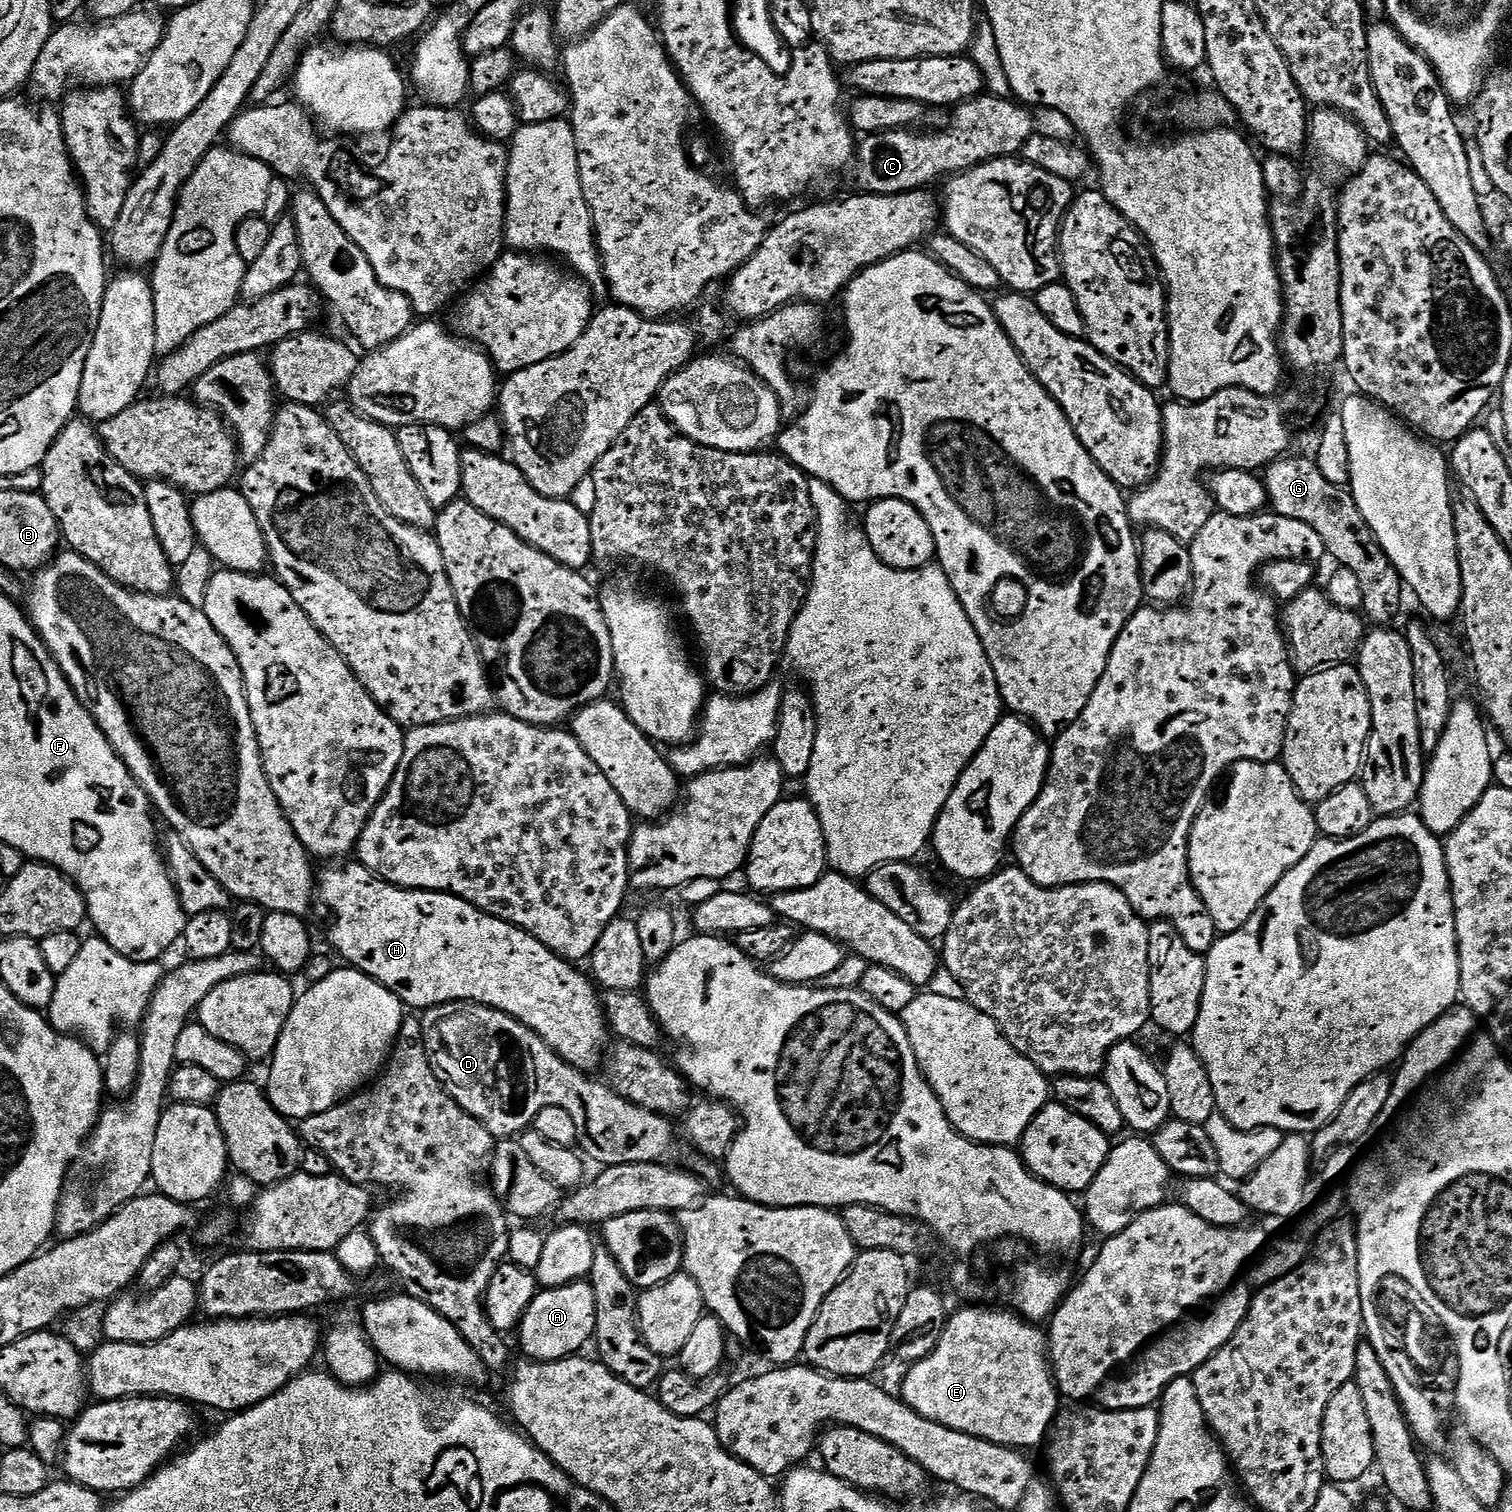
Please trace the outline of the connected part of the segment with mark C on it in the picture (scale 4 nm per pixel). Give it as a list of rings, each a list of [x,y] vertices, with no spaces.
[[[980,94],[975,99],[955,105],[951,112],[952,121],[941,132],[916,132],[920,130],[909,130],[905,127],[865,135],[861,139],[864,141],[861,144],[859,141],[854,152],[856,180],[864,187],[861,189],[865,193],[878,196],[897,196],[900,192],[914,192],[925,186],[932,186],[928,184],[934,183],[935,180],[943,181],[945,178],[966,172],[969,168],[985,164],[987,160],[1019,153],[1023,144],[1034,134],[1033,113],[1027,107],[1017,106],[1011,99]]]

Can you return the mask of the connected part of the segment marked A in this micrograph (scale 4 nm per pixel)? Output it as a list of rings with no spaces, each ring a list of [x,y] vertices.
[[[577,1282],[565,1288],[537,1291],[518,1325],[520,1348],[532,1362],[562,1360],[579,1353],[584,1343],[593,1339],[596,1330],[596,1299],[591,1283]]]

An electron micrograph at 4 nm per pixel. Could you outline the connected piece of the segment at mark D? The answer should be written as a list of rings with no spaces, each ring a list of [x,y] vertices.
[[[457,1002],[454,1004],[440,1004],[436,1008],[427,1009],[423,1013],[422,1023],[424,1026],[424,1045],[428,1051],[428,1055],[432,1057],[432,1069],[436,1072],[436,1077],[440,1079],[440,1083],[443,1084],[445,1090],[448,1091],[448,1097],[459,1108],[466,1110],[466,1114],[474,1117],[493,1138],[519,1137],[525,1130],[531,1129],[534,1118],[538,1118],[538,1114],[542,1114],[542,1110],[546,1110],[546,1106],[562,1106],[562,1110],[566,1110],[569,1112],[570,1118],[574,1118],[574,1126],[578,1126],[576,1143],[579,1151],[589,1161],[591,1161],[590,1159],[597,1160],[600,1166],[613,1168],[614,1166],[622,1166],[623,1164],[659,1164],[667,1161],[665,1159],[671,1154],[673,1121],[669,1117],[659,1116],[650,1110],[639,1108],[637,1104],[631,1104],[629,1100],[623,1100],[617,1092],[612,1091],[607,1083],[595,1084],[592,1078],[589,1078],[585,1073],[579,1072],[571,1064],[565,1063],[555,1052],[550,1051],[536,1032],[531,1032],[525,1024],[518,1022],[513,1016],[508,1016],[504,1012],[498,1011],[497,1008],[487,1008],[484,1004]]]

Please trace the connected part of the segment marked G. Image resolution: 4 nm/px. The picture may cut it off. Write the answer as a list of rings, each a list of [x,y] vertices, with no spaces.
[[[1281,458],[1269,464],[1262,476],[1271,511],[1278,516],[1306,522],[1306,526],[1310,526],[1310,530],[1322,538],[1324,552],[1332,555],[1339,567],[1354,570],[1358,587],[1362,589],[1360,608],[1363,619],[1372,626],[1391,625],[1391,620],[1400,612],[1400,603],[1406,597],[1406,585],[1376,541],[1366,518],[1362,518],[1356,499],[1352,497],[1351,491],[1326,482],[1315,459],[1288,459]]]

